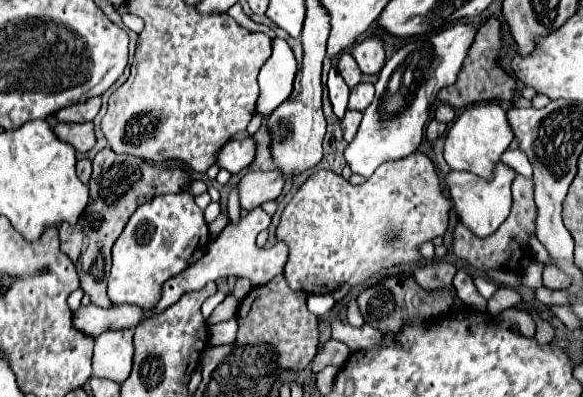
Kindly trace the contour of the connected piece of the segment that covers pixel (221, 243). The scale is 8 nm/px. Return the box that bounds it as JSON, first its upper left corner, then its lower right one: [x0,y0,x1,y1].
[156,208,286,314]

